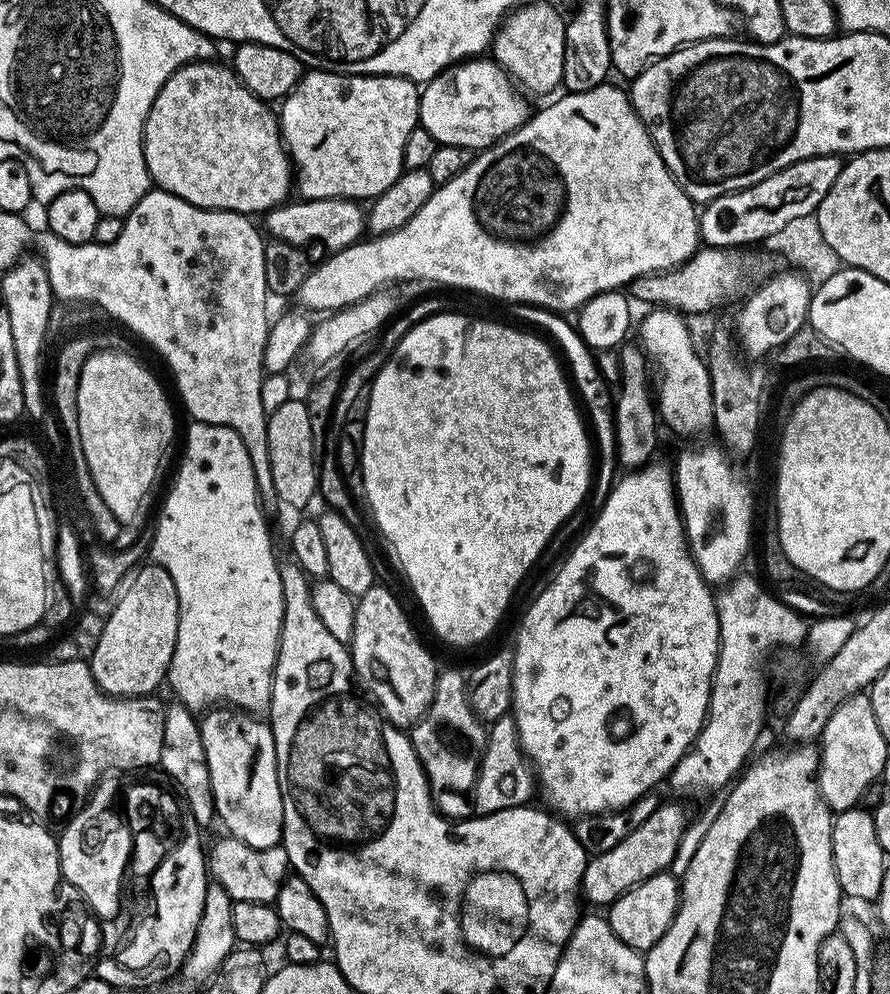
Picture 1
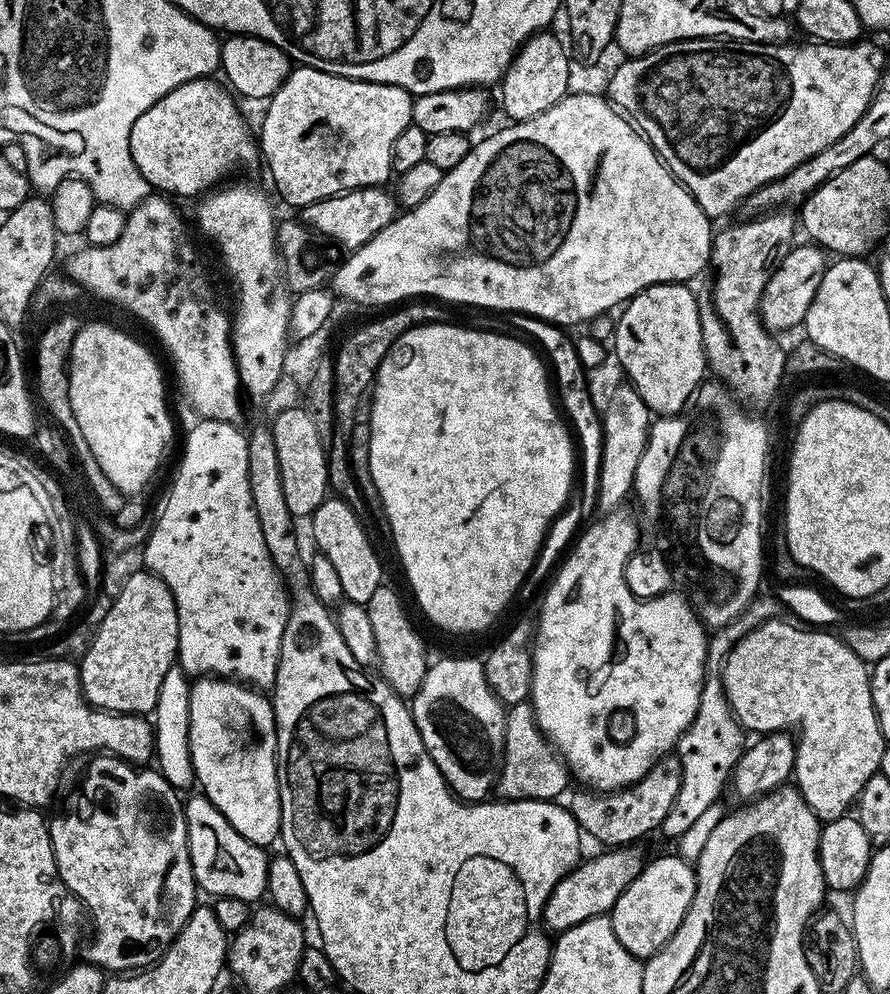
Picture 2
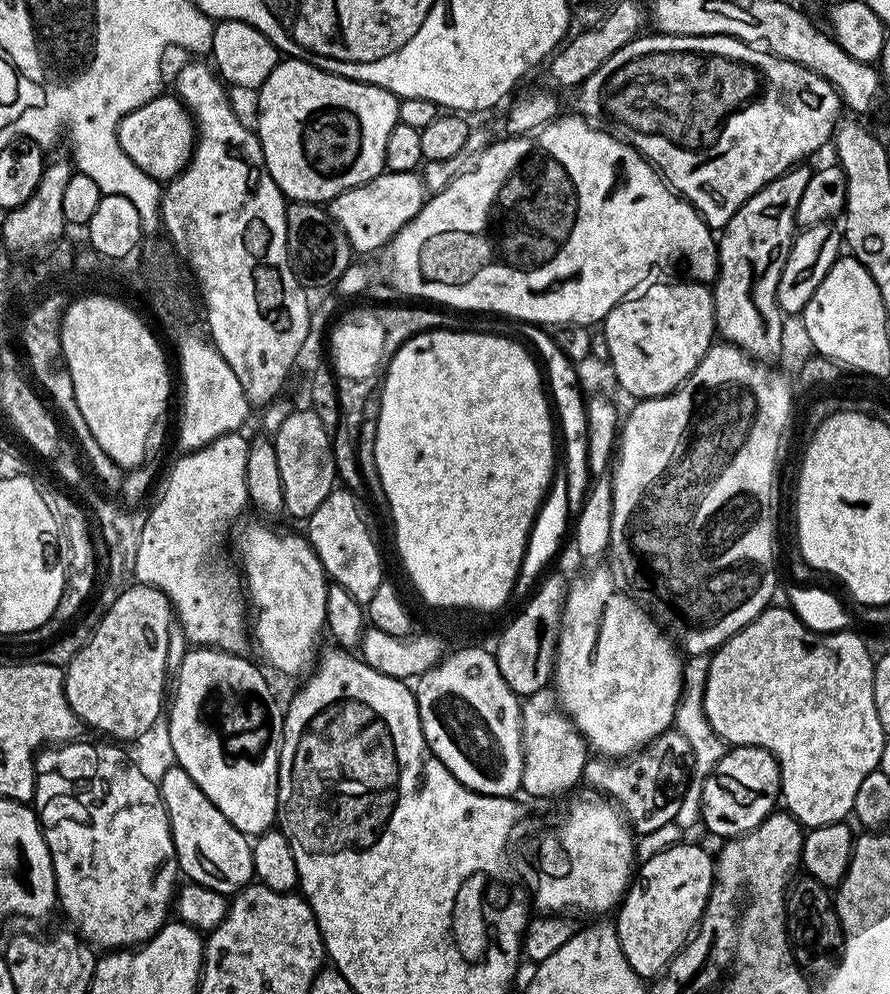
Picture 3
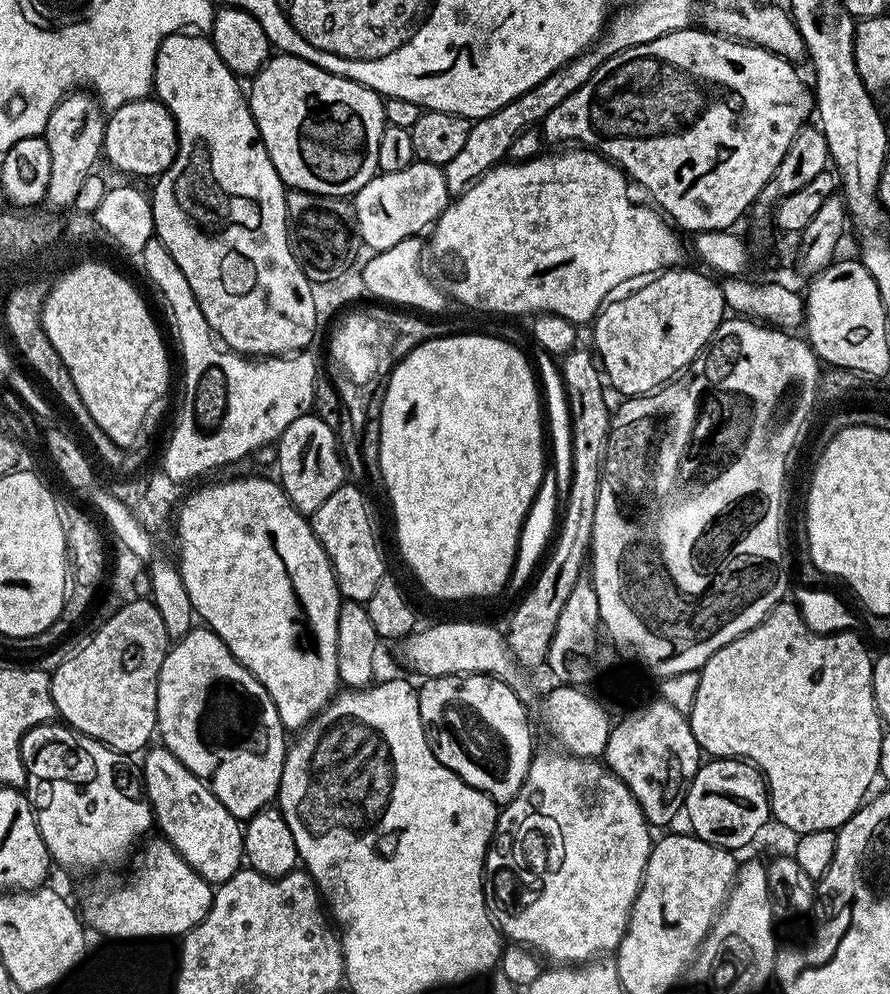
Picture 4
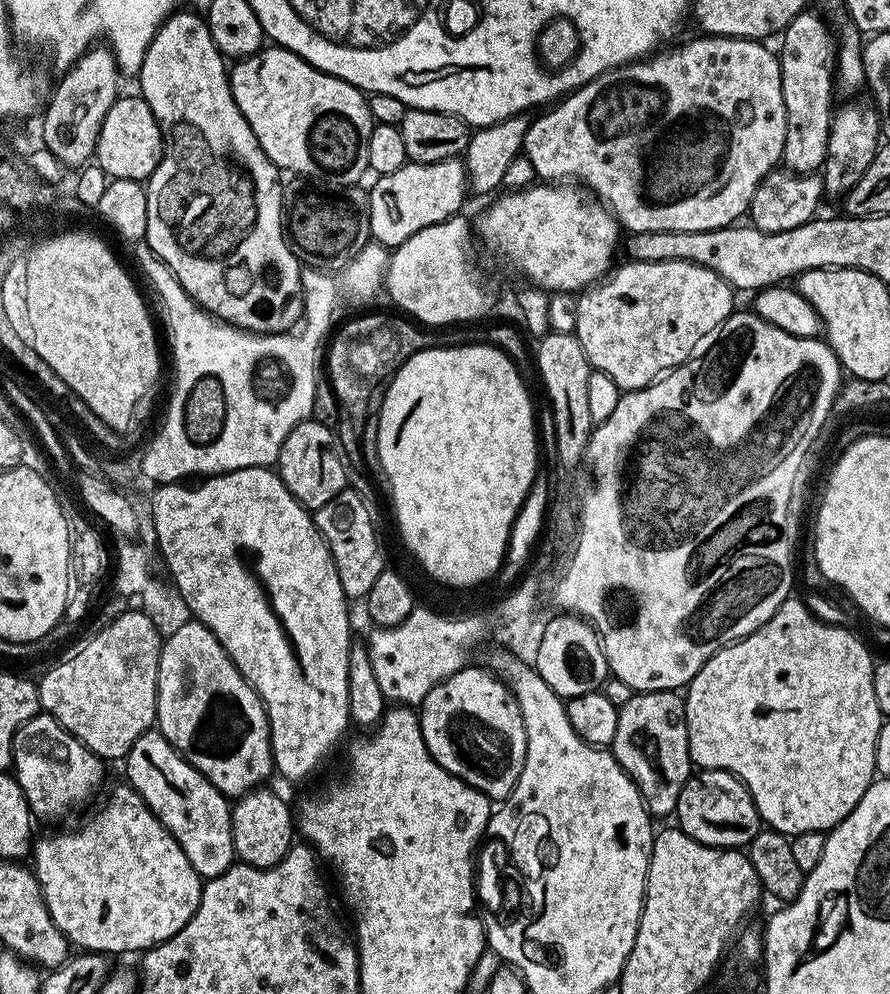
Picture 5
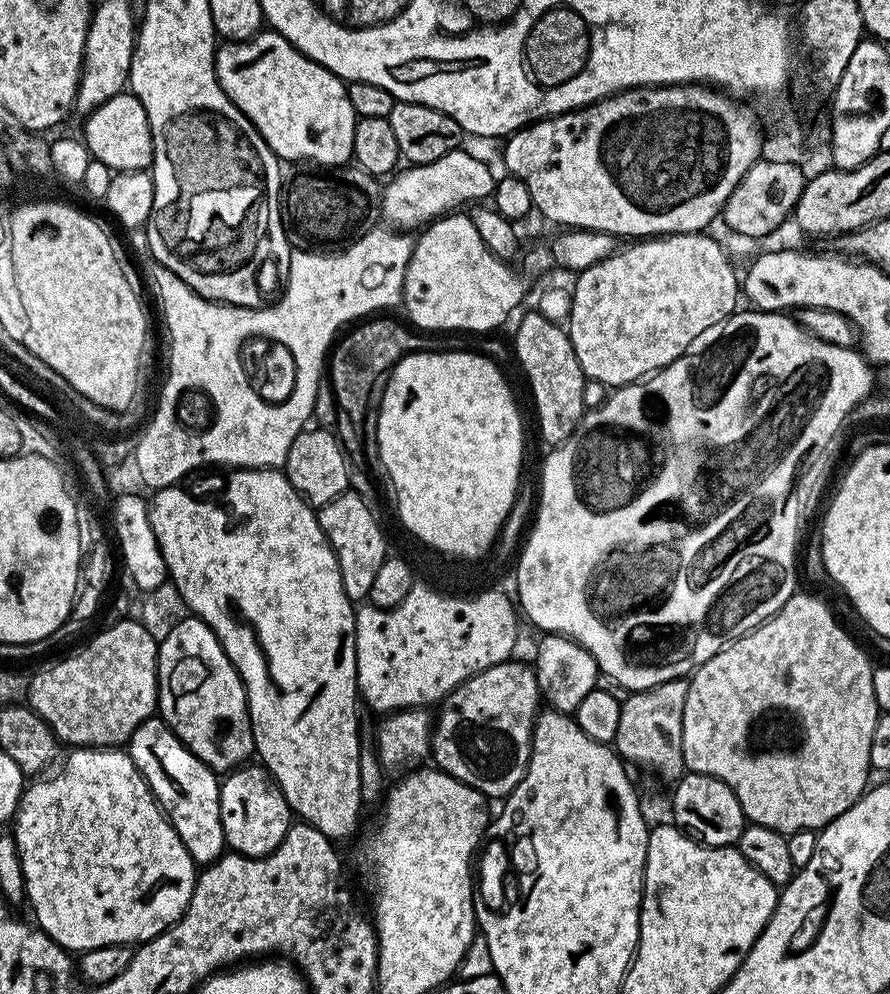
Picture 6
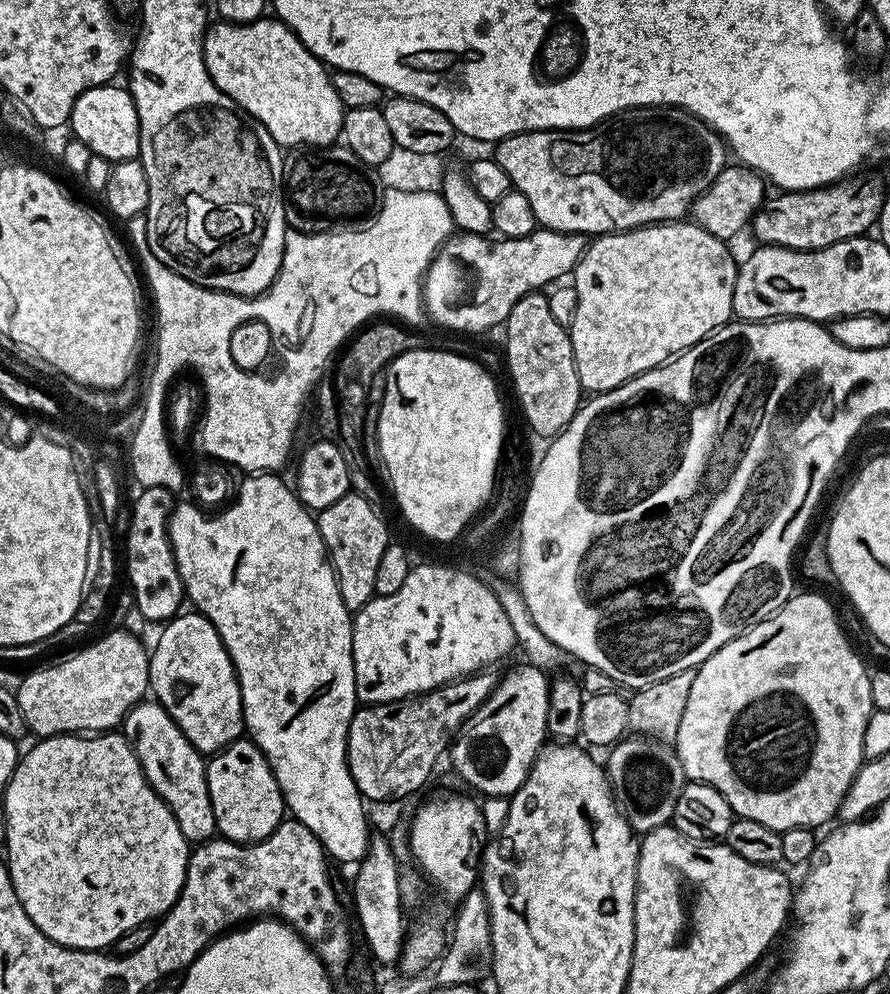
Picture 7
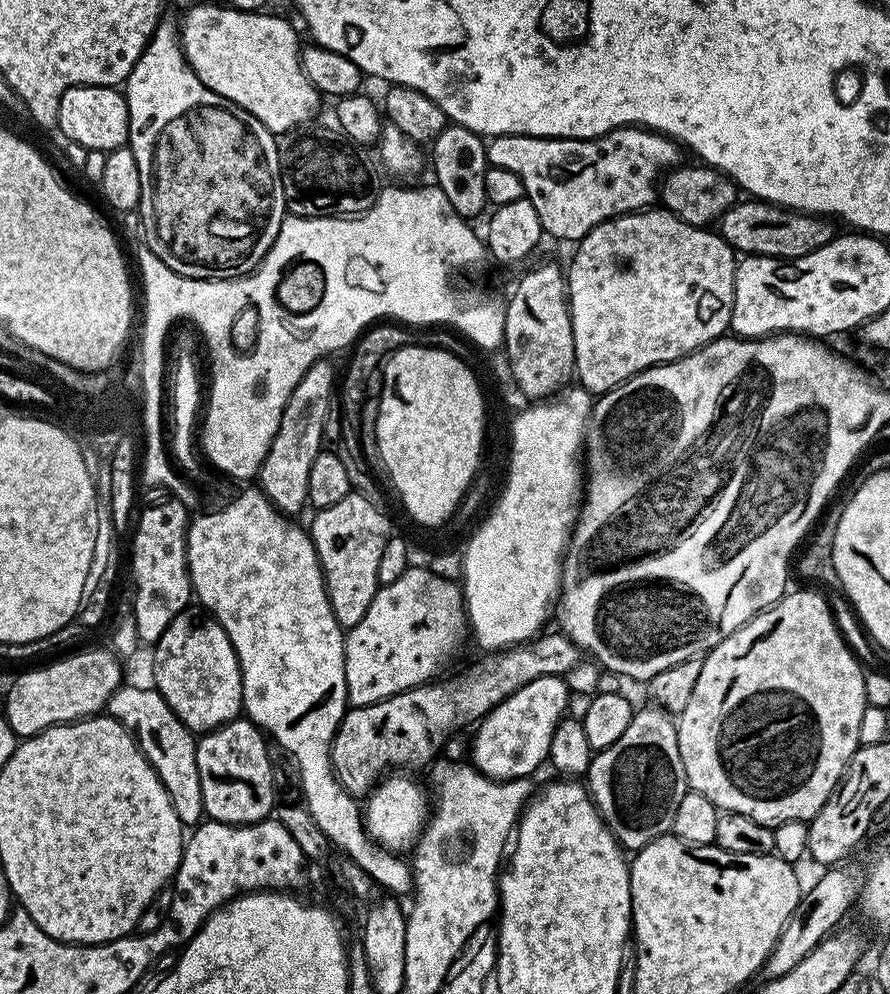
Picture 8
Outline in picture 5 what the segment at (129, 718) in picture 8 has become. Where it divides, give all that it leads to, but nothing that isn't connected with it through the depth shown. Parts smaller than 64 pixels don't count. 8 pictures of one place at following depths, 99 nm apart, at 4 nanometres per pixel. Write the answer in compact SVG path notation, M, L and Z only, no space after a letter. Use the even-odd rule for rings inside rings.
M158 730L143 732L130 746L122 767L128 777L127 783L146 802L146 806L170 830L170 834L182 846L182 854L190 858L190 866L201 878L217 876L226 871L237 859L234 838L232 837L232 810L229 797L223 796L197 768L180 755L177 748Z

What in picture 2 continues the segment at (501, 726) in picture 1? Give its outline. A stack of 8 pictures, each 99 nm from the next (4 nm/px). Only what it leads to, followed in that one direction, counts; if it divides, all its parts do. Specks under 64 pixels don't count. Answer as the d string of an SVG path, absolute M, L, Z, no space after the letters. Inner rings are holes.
M531 703L511 705L504 713L504 761L500 763L500 779L496 782L495 791L501 792L504 800L556 802L564 791L569 791L568 780L568 765L538 726Z

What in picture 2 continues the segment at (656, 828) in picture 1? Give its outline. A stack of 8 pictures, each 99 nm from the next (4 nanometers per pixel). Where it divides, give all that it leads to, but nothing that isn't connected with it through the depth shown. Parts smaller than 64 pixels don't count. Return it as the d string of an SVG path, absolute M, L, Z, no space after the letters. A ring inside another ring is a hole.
M640 846L609 848L601 853L601 856L593 860L585 859L568 875L563 876L558 886L554 886L550 898L546 898L543 922L549 933L559 934L570 926L578 926L578 922L586 922L586 918L609 915L622 890L626 890L626 886L638 878L646 863L646 855Z

